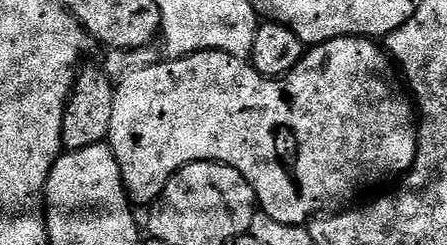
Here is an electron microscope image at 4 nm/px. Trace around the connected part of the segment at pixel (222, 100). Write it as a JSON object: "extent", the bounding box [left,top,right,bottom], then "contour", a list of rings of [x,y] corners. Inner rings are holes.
{"extent":[107,35,419,226],"contour":[[[360,35],[339,37],[326,43],[318,43],[310,46],[302,55],[301,60],[286,75],[280,77],[260,75],[253,68],[252,62],[222,51],[194,51],[191,55],[180,59],[169,59],[164,61],[165,63],[155,61],[150,67],[144,67],[127,77],[123,77],[123,81],[116,84],[113,92],[111,129],[107,142],[115,153],[115,161],[121,170],[121,176],[125,182],[125,192],[129,194],[130,203],[134,205],[156,203],[165,191],[165,186],[169,184],[171,176],[180,173],[182,167],[186,167],[188,163],[223,163],[231,169],[235,169],[248,181],[260,210],[265,211],[275,221],[295,226],[308,224],[318,213],[329,209],[324,209],[324,207],[329,207],[332,203],[347,198],[360,185],[361,174],[364,171],[365,179],[369,183],[379,182],[384,175],[404,176],[405,172],[410,171],[413,167],[417,156],[419,116],[415,110],[414,100],[407,94],[406,88],[395,70],[392,58],[387,54],[386,48],[382,44],[380,47],[377,43],[380,42]]]}

